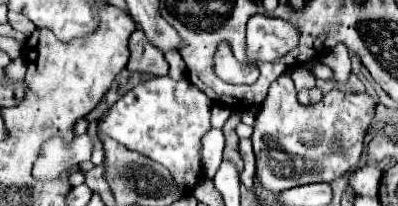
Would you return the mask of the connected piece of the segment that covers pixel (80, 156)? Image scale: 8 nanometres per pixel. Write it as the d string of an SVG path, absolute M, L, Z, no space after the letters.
M88 135L76 137L67 145L58 136L53 136L42 145L42 151L34 163L32 175L38 181L52 181L67 171L67 165L78 167L92 155L92 139Z

